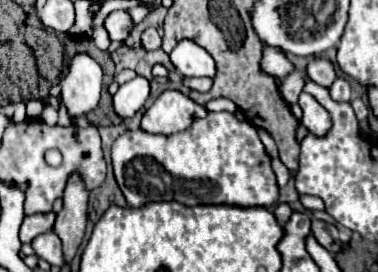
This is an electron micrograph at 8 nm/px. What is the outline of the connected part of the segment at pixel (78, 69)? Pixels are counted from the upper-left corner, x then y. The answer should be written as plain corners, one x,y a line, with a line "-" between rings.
79,53
73,57
67,75
61,79
61,101
67,107
67,113
71,119
83,117
85,113
91,113
101,95
101,67
85,53

